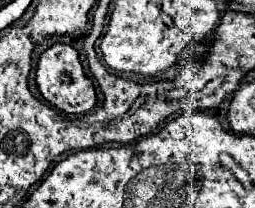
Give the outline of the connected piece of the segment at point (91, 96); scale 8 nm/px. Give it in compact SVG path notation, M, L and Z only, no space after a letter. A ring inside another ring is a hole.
M55 43L47 51L43 51L41 57L39 57L39 61L37 61L35 81L37 81L39 93L45 97L45 101L51 103L53 107L65 111L65 113L75 113L75 115L87 113L95 105L95 89L93 89L93 83L85 77L83 67L79 63L79 55L77 55L77 51L71 45ZM63 73L67 73L71 77L71 83L69 85L65 85L61 81L61 75Z

